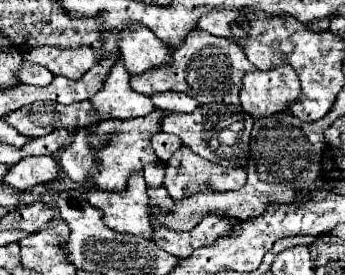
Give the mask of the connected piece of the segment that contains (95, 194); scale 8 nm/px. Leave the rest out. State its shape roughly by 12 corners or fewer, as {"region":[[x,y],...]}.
{"region":[[134,171],[124,193],[86,183],[88,201],[114,231],[152,237],[146,181]]}

